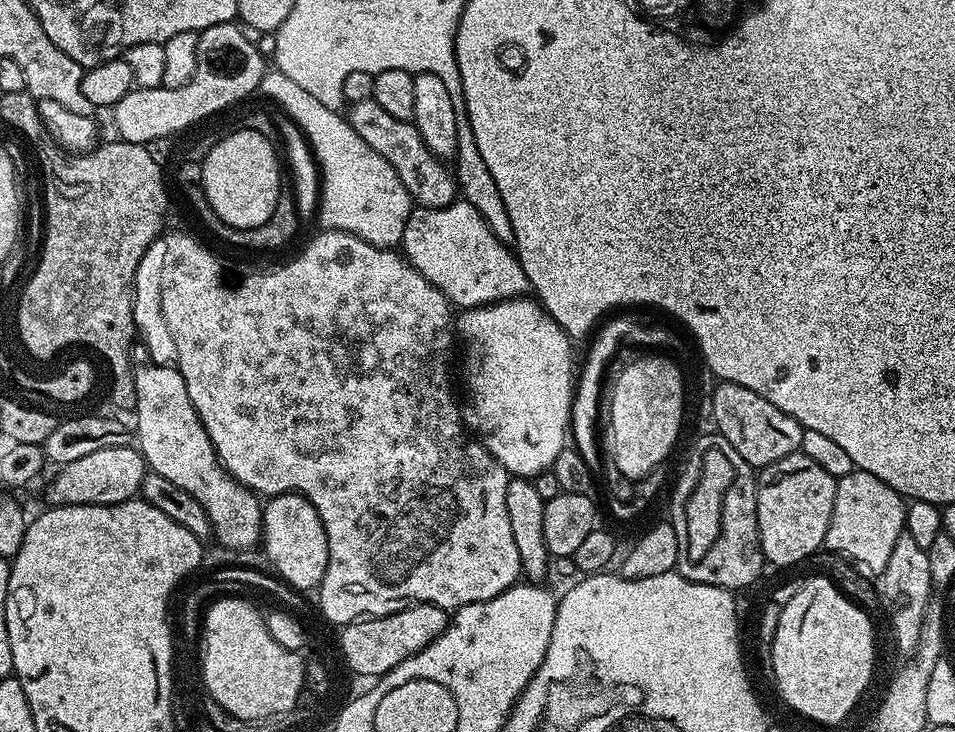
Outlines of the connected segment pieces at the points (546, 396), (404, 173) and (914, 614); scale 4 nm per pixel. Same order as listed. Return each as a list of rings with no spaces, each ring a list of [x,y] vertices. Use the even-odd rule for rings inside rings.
[[[517,298],[514,300],[498,300],[494,304],[483,304],[481,308],[470,308],[461,311],[455,317],[454,328],[464,339],[464,376],[468,379],[468,396],[472,399],[472,416],[476,419],[475,431],[482,441],[484,449],[496,459],[509,474],[516,478],[535,478],[540,472],[547,472],[558,454],[570,440],[571,408],[574,393],[574,370],[572,374],[572,344],[568,333],[554,322],[554,318],[543,306],[532,298]]]
[[[374,99],[352,102],[347,109],[346,117],[354,130],[362,136],[363,141],[380,152],[382,158],[397,171],[413,201],[419,207],[441,208],[457,199],[457,177],[453,169],[433,152],[412,120],[394,118],[394,114],[378,106],[378,102]]]
[[[904,531],[898,542],[894,542],[890,562],[886,562],[886,570],[878,577],[878,584],[880,596],[888,607],[888,616],[892,619],[892,632],[896,635],[896,644],[905,654],[911,654],[918,642],[926,604],[934,593],[927,549],[918,546],[918,542],[914,542],[914,538],[910,538],[910,534]]]

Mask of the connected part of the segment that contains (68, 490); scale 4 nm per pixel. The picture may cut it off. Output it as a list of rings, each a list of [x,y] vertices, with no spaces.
[[[126,445],[97,450],[84,458],[63,465],[48,488],[53,505],[62,504],[121,504],[139,493],[146,475],[144,455],[139,447]]]

